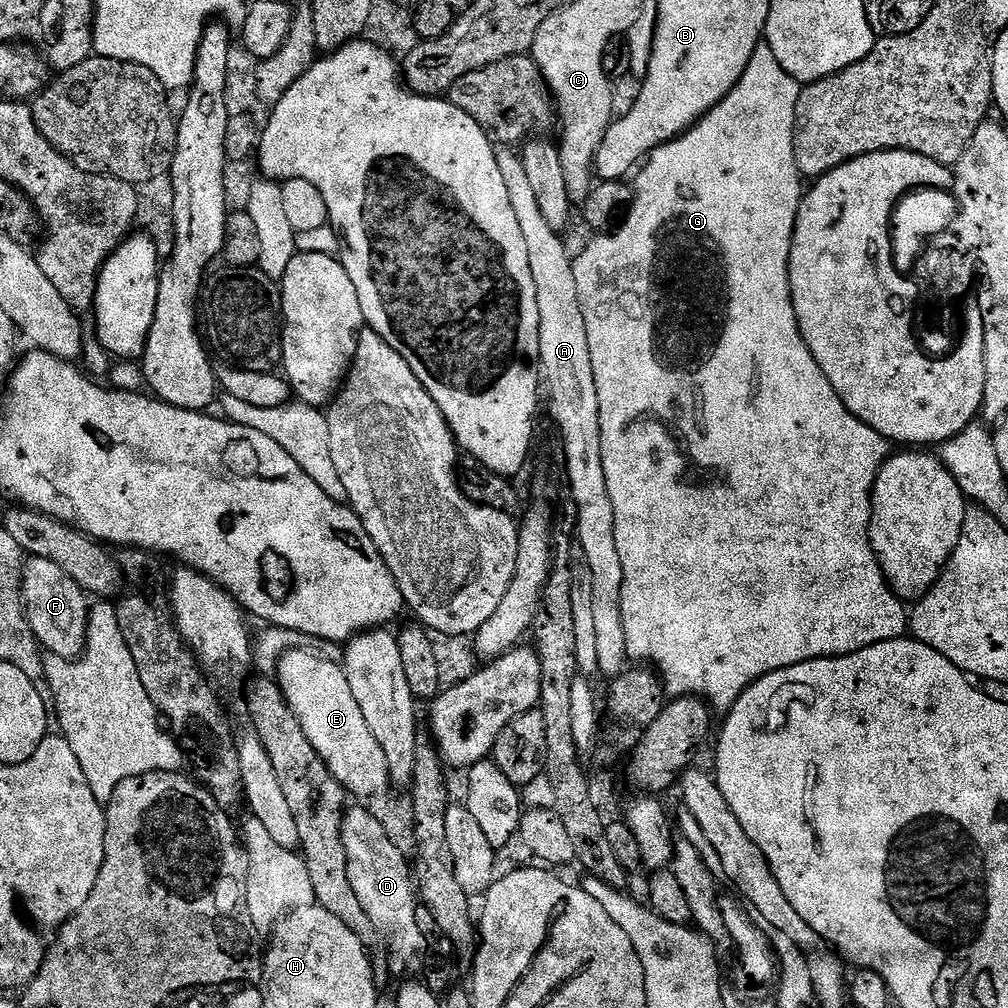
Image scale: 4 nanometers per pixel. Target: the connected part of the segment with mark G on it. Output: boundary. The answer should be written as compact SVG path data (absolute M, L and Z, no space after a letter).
M766 42L760 43L754 50L754 58L750 58L750 66L746 66L746 70L740 81L734 86L734 90L730 90L730 94L726 94L726 98L722 98L722 102L718 102L718 106L711 108L687 132L675 136L670 142L666 142L655 148L653 152L648 153L642 167L635 173L635 176L637 176L636 184L634 183L632 207L628 209L622 223L611 234L600 234L592 238L596 240L590 241L581 250L580 257L578 255L575 257L572 266L574 282L578 282L578 302L582 306L582 318L586 320L586 338L590 338L590 362L594 362L594 383L598 386L598 410L602 418L602 466L606 469L606 490L610 490L610 503L614 505L614 539L618 542L618 558L622 558L622 626L626 630L628 659L632 662L647 662L651 665L662 677L664 691L669 697L698 696L716 710L719 710L719 708L730 710L736 699L755 680L761 680L762 677L774 670L798 666L802 662L810 662L811 660L822 660L826 656L854 654L858 650L862 650L866 646L874 646L878 642L901 639L910 628L909 609L906 607L905 601L892 591L892 587L884 579L884 572L880 568L880 563L876 559L870 558L872 556L872 545L868 542L868 523L872 517L872 487L878 478L881 466L889 458L890 441L882 434L878 434L878 430L870 430L870 426L866 426L858 418L854 418L854 414L850 414L850 410L846 410L842 398L838 398L834 386L830 386L826 374L822 374L822 366L818 366L818 362L814 362L814 354L810 354L810 346L806 346L794 314L788 263L790 262L790 246L796 225L796 215L802 199L802 187L800 188L802 177L796 165L796 155L794 154L794 122L796 121L796 107L798 106L801 87L799 80L795 80L793 76L786 74L786 70L782 70L778 58L774 58L774 50L770 50L770 46Z

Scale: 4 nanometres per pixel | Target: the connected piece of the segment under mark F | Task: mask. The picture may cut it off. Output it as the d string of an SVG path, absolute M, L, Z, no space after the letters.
M34 556L24 561L20 595L24 598L24 613L28 616L36 643L41 649L63 660L79 659L87 646L90 600L78 582L74 582L66 570L54 566L54 562Z

